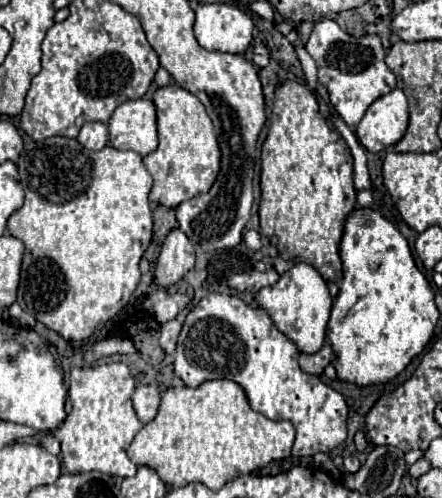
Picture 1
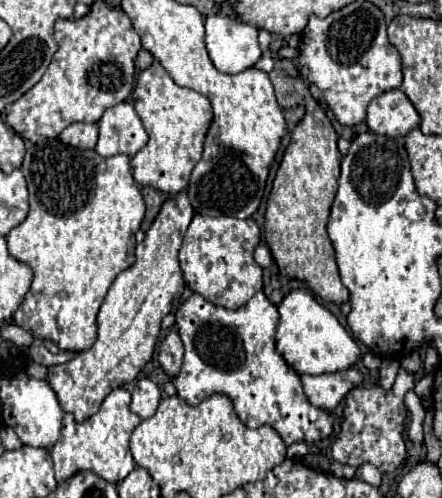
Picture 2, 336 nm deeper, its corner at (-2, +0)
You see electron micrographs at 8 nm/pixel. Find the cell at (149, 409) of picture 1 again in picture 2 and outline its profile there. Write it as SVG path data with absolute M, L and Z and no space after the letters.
M140 378L134 392L132 392L132 404L130 404L130 410L134 414L138 414L142 420L144 418L150 418L158 404L160 404L160 398L162 398L162 392L160 388L148 380L148 378Z

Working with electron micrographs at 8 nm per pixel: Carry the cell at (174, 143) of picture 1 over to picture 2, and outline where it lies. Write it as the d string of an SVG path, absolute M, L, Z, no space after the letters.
M158 60L152 66L138 70L132 90L134 110L140 116L150 140L130 158L130 170L140 186L158 188L170 196L176 196L188 186L192 168L202 158L204 134L212 120L212 108L204 94L178 86Z

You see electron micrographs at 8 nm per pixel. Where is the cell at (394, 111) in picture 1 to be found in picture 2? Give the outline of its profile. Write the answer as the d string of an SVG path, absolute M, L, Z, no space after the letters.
M390 90L376 96L368 104L366 124L374 134L388 134L398 138L416 128L420 124L420 116L402 90Z

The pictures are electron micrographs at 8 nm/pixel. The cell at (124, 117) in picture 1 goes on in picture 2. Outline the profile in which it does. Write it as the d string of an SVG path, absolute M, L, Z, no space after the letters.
M128 102L108 108L98 120L98 144L94 150L104 158L114 154L134 156L146 142L148 134L142 120Z

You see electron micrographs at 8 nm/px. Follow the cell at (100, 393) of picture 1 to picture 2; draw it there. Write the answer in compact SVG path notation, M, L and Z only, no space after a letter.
M114 388L102 402L100 410L80 424L74 420L72 414L64 414L62 436L50 450L50 456L54 460L56 480L64 482L66 478L82 470L94 470L94 474L104 478L106 482L124 480L136 468L128 442L130 442L132 430L138 424L140 424L140 418L130 412L130 392L124 388Z

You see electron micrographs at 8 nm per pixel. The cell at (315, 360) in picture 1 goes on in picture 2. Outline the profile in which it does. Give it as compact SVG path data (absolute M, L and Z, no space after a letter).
M350 368L344 372L334 374L320 374L320 376L302 376L304 392L312 406L334 412L336 406L342 402L346 392L358 384L362 384L364 374L358 368Z

